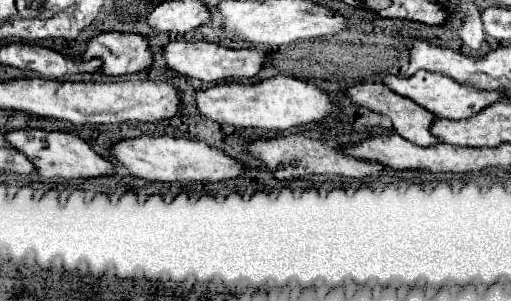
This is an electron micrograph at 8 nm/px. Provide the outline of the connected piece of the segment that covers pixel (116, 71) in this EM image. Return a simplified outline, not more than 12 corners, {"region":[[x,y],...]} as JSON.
{"region":[[99,33],[83,59],[103,59],[103,75],[149,71],[141,33]]}

